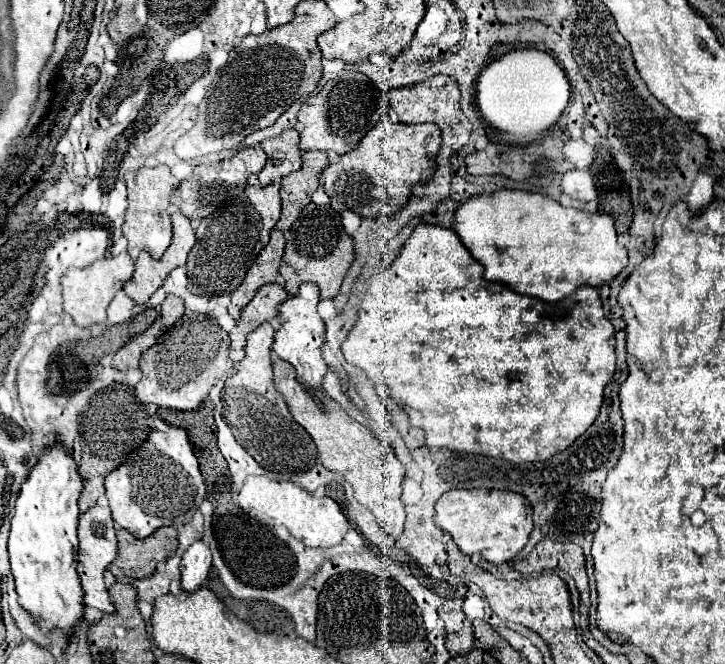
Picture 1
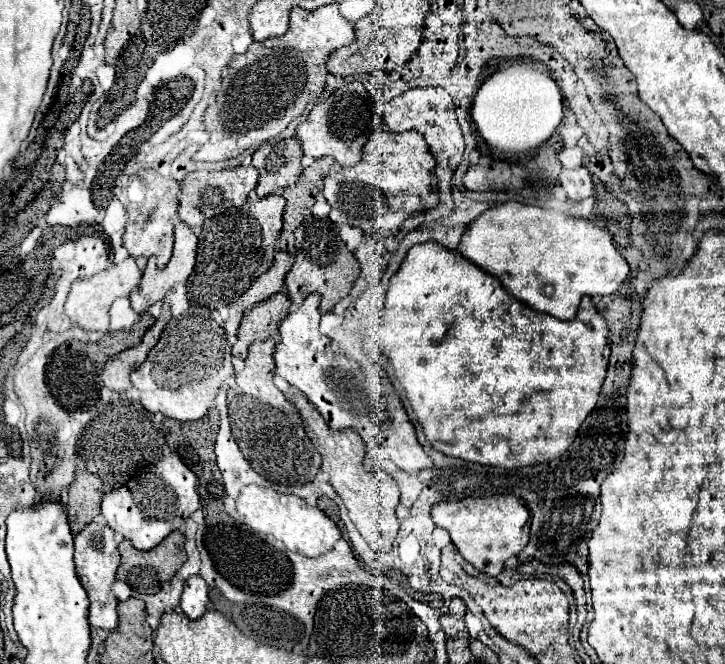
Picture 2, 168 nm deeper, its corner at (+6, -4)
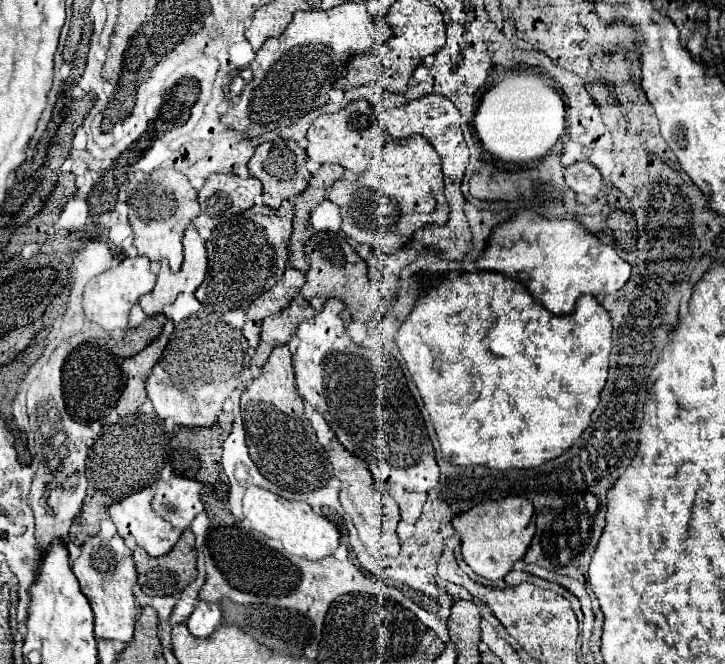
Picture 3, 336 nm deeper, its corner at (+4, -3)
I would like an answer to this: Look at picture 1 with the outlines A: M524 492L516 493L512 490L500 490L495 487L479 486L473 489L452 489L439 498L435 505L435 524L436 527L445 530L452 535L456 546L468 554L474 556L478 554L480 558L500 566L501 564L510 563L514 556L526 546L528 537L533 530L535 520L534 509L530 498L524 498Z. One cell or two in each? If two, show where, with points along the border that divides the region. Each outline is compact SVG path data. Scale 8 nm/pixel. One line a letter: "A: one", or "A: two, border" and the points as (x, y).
A: one

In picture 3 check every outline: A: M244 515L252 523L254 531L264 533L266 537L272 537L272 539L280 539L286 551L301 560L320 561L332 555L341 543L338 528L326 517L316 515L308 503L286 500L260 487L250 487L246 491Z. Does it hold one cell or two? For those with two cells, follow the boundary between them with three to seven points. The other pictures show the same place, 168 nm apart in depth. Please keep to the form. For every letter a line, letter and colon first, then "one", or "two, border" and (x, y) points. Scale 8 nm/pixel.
A: one

